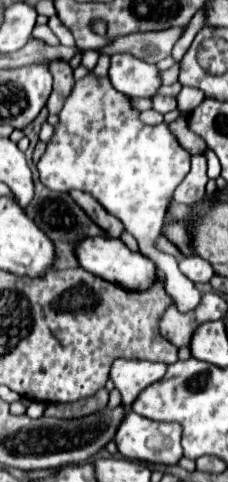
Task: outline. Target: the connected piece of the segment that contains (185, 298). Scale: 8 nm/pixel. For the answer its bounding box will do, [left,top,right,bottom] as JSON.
[38,72,200,312]

